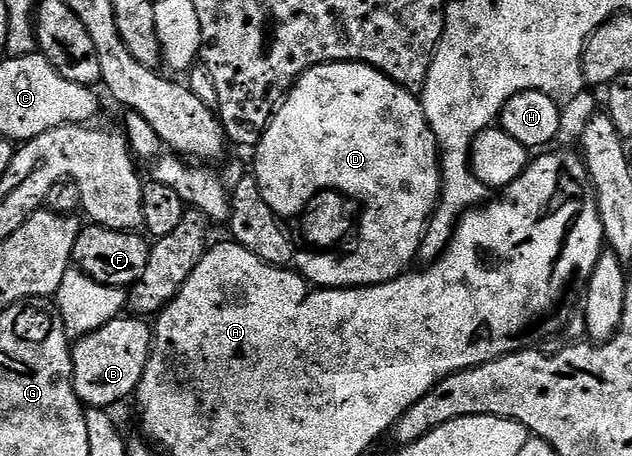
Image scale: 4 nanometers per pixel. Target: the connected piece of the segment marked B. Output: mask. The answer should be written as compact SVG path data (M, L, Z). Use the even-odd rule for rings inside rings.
M120 317L101 325L88 335L78 336L71 349L73 361L73 385L84 408L111 409L122 399L130 400L139 388L145 365L151 356L153 327L143 317Z

